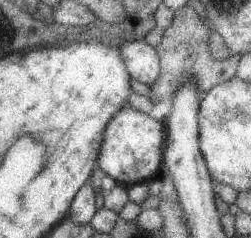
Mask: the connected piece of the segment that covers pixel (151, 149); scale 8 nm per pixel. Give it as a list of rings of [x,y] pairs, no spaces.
[[[119,108],[104,131],[101,151],[98,153],[99,169],[114,179],[115,183],[128,187],[148,182],[161,174],[164,135],[163,122],[149,114],[131,108]]]

